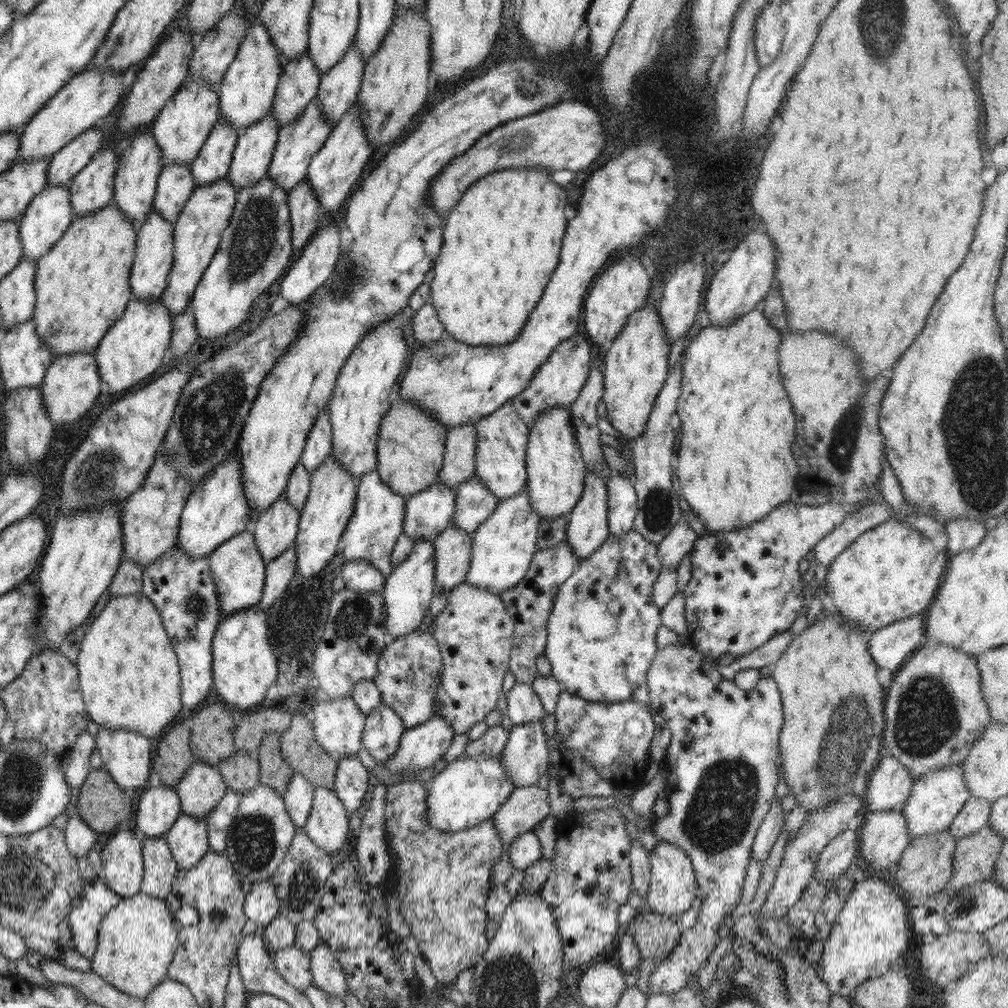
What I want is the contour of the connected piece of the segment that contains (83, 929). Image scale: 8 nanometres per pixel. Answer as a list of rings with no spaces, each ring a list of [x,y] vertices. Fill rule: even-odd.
[[[102,876],[84,883],[81,894],[73,900],[68,914],[75,950],[82,956],[88,959],[94,956],[102,919],[121,900],[121,896],[105,883]]]

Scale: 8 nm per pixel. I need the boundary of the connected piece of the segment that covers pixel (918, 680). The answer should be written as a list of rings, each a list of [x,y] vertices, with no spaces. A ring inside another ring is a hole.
[[[938,641],[923,643],[914,656],[894,674],[892,686],[886,694],[884,722],[884,750],[908,769],[912,779],[918,779],[926,772],[961,764],[971,752],[974,742],[977,742],[984,729],[992,722],[990,710],[983,697],[978,658],[966,655],[960,648]]]

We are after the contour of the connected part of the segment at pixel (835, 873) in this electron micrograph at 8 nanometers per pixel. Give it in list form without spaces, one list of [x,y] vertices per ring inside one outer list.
[[[846,829],[832,839],[820,853],[815,866],[815,878],[819,882],[834,881],[850,864],[856,862],[859,854],[857,831]]]

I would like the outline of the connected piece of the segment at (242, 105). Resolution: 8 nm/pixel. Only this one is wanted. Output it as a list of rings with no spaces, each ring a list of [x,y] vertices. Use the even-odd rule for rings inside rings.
[[[260,20],[254,21],[240,43],[237,55],[230,63],[224,78],[217,85],[220,116],[238,130],[238,134],[264,118],[271,110],[282,69],[281,54],[275,48],[266,27]]]

